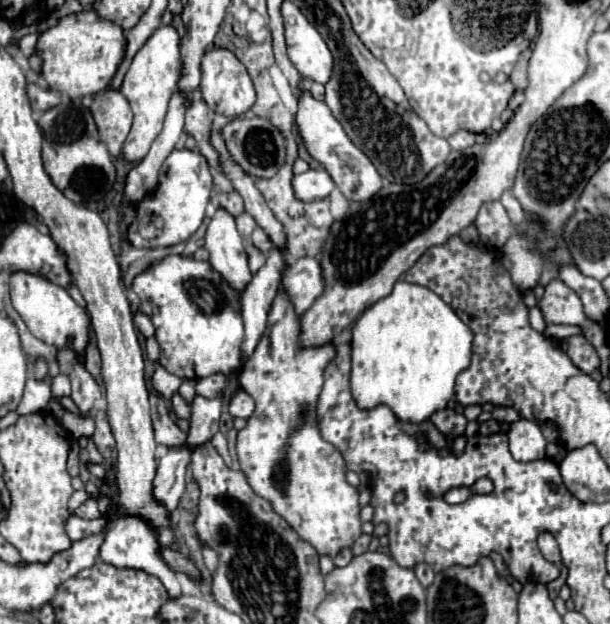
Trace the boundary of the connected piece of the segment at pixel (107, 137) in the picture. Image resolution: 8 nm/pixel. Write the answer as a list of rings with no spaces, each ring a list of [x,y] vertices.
[[[109,87],[103,93],[95,95],[91,115],[99,129],[99,137],[107,145],[109,153],[113,157],[119,157],[123,141],[127,139],[133,123],[133,113],[127,99],[119,91]]]

